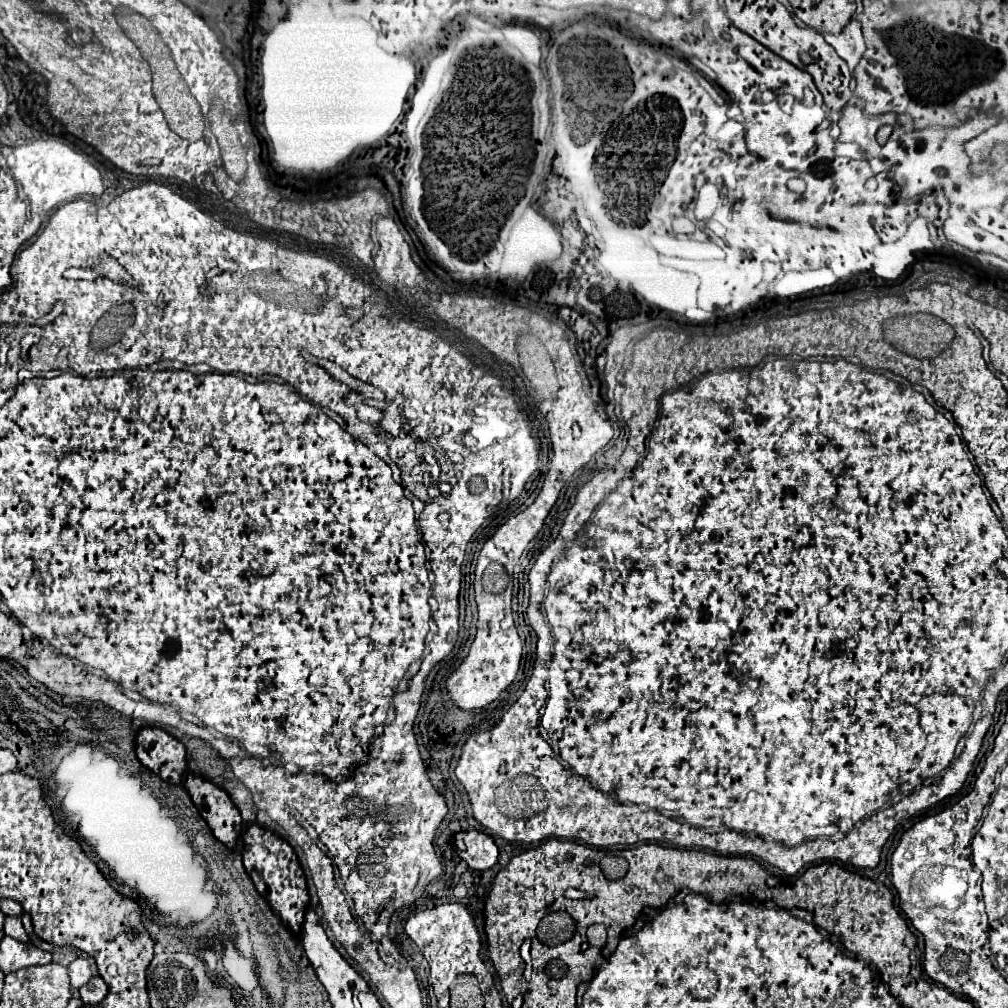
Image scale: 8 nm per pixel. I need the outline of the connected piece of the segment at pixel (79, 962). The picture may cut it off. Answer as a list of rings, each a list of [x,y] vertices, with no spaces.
[[[76,958],[76,960],[68,966],[68,972],[70,972],[70,982],[72,982],[74,988],[82,988],[82,986],[88,984],[90,978],[92,978],[90,964],[88,964],[88,960],[84,960],[84,958]]]

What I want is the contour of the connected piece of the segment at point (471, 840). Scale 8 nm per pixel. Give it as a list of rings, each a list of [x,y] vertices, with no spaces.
[[[466,830],[466,832],[454,834],[452,844],[458,848],[460,858],[472,870],[488,870],[500,858],[500,850],[498,850],[494,838],[484,832],[478,832],[478,830]]]

